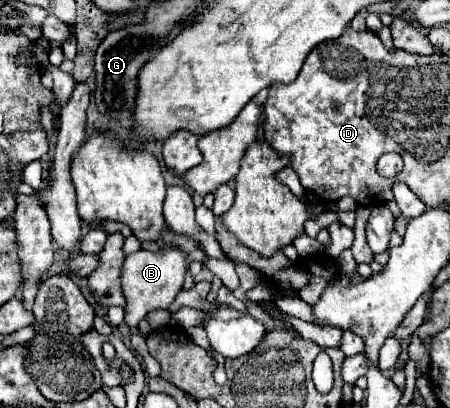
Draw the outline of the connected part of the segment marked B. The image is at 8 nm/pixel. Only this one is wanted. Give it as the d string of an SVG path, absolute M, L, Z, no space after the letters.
M163 248L161 252L139 250L129 254L121 268L121 288L125 296L125 322L137 326L151 310L167 310L183 286L187 272L187 254L175 248Z

